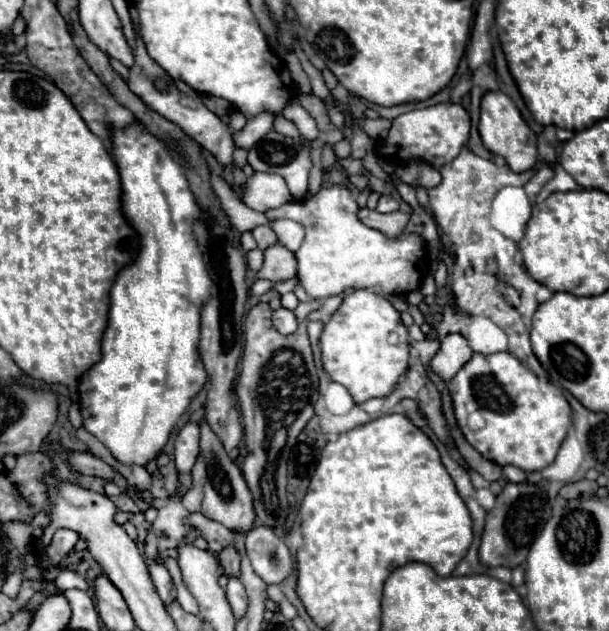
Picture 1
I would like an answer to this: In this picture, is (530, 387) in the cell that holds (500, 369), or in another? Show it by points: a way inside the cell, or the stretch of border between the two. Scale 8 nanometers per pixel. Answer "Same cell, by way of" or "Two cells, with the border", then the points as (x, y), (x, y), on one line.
Same cell, by way of (515, 378)

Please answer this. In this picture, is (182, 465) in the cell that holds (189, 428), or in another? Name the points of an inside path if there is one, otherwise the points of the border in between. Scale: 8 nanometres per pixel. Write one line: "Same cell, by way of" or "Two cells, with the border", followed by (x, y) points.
Same cell, by way of (188, 447)

